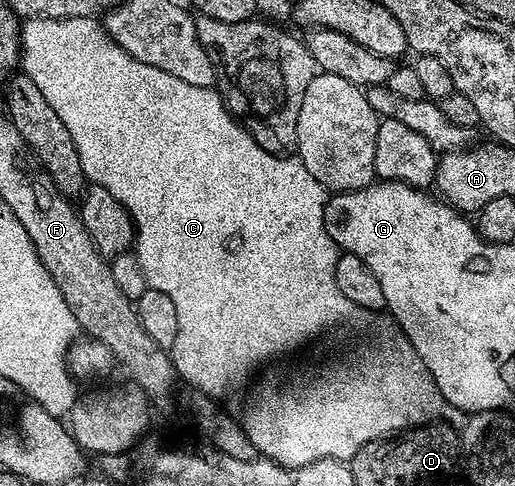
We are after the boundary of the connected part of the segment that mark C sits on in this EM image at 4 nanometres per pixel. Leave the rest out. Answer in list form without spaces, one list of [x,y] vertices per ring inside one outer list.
[[[34,16],[25,19],[20,34],[20,47],[23,75],[32,79],[34,86],[42,90],[46,102],[50,102],[54,114],[58,114],[58,118],[62,118],[62,122],[71,127],[74,146],[80,157],[104,156],[104,187],[113,190],[128,188],[126,207],[136,229],[134,251],[138,262],[143,264],[149,282],[154,282],[162,294],[170,294],[174,310],[178,310],[178,334],[174,338],[170,355],[179,379],[189,380],[199,393],[223,405],[239,422],[242,430],[246,430],[246,438],[254,442],[261,457],[289,470],[319,460],[348,462],[371,440],[383,440],[421,424],[440,422],[452,418],[448,416],[457,415],[457,408],[446,402],[430,370],[426,370],[422,358],[418,358],[418,350],[410,346],[406,334],[396,325],[391,315],[354,306],[354,302],[350,302],[350,298],[338,290],[334,270],[342,249],[326,230],[324,211],[330,195],[328,189],[322,186],[322,182],[318,182],[318,178],[314,178],[314,174],[310,174],[310,170],[306,170],[306,166],[295,155],[262,150],[258,142],[254,142],[251,131],[247,127],[240,128],[241,121],[228,111],[221,93],[215,87],[190,86],[190,82],[182,82],[182,78],[174,78],[174,74],[166,74],[166,70],[158,70],[158,66],[138,62],[138,58],[126,54],[126,50],[108,36],[103,23],[94,16],[61,20]]]

